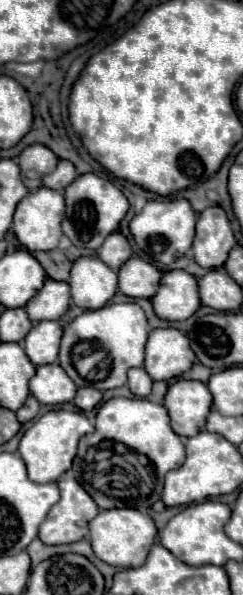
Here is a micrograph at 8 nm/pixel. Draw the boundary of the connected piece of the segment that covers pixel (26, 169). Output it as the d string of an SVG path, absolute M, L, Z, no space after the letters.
M43 144L27 146L19 156L17 162L21 166L21 180L27 188L39 188L45 174L51 174L59 162L59 158Z

